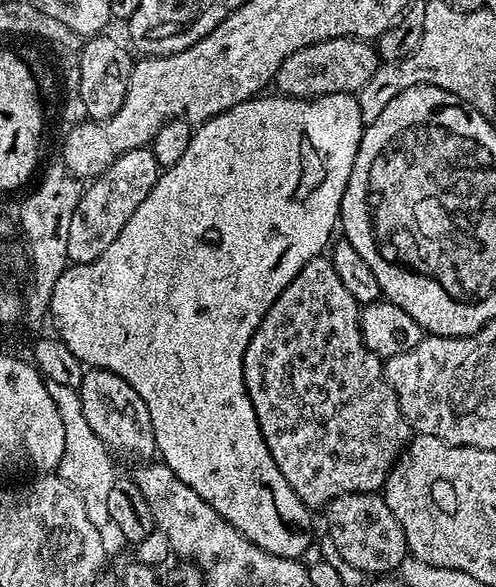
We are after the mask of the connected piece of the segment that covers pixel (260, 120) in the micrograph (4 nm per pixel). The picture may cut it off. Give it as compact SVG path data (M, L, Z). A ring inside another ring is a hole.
M335 93L334 95L310 98L285 97L283 95L268 96L257 95L248 101L243 101L226 111L222 111L218 115L214 115L208 121L199 122L195 126L192 138L190 139L190 147L186 147L186 152L183 153L182 159L178 159L178 163L167 166L161 172L160 178L156 180L154 187L150 191L150 195L146 195L146 199L142 199L138 211L134 211L134 215L130 215L130 223L126 223L126 227L122 227L122 235L118 235L118 239L114 239L114 243L110 243L110 247L106 247L106 251L102 251L102 255L98 255L98 259L94 259L85 265L69 264L58 276L58 281L54 285L53 297L50 299L49 311L51 324L56 324L57 330L55 329L55 332L60 340L66 343L66 347L70 347L70 351L74 351L74 355L78 355L78 359L84 362L85 366L93 369L114 371L114 375L122 375L122 379L126 379L126 383L130 383L130 387L134 387L134 391L138 391L138 395L142 395L142 403L146 403L147 409L150 410L150 423L154 427L154 439L156 440L156 451L159 460L163 464L168 465L170 471L174 471L174 475L178 475L178 479L182 479L182 483L186 483L186 487L198 491L198 495L202 495L202 499L206 499L206 503L210 503L210 507L214 507L214 511L218 511L218 515L222 515L222 519L226 519L237 531L242 535L246 535L246 539L250 539L255 545L262 547L262 551L273 553L279 557L299 559L302 551L306 551L306 547L310 547L314 543L314 537L312 537L312 517L308 514L311 512L309 506L304 505L300 496L290 487L290 483L286 483L286 479L282 479L282 471L278 471L278 467L262 439L262 431L258 427L258 419L254 415L254 407L250 403L250 395L246 391L246 383L244 382L244 356L254 331L260 325L260 321L266 315L266 311L270 311L274 299L278 299L278 295L282 295L284 288L296 278L298 271L302 271L302 267L306 267L306 263L310 263L310 259L321 256L329 248L330 242L334 237L332 232L337 232L338 229L342 195L346 191L346 183L350 179L350 171L354 167L354 159L358 155L358 147L362 143L362 135L364 134L366 123L362 119L359 100L351 93Z

